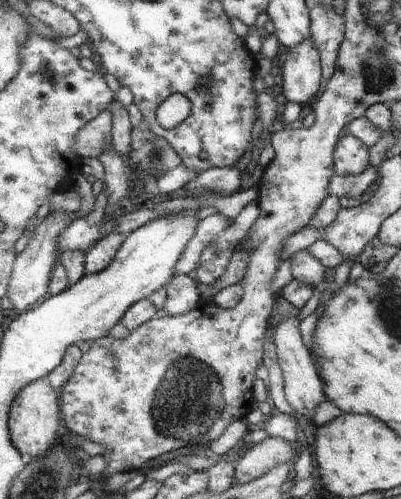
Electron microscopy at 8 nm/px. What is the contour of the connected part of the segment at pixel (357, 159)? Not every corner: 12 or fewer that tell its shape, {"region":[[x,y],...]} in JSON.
{"region":[[348,135],[336,145],[338,175],[368,170],[370,148]]}

